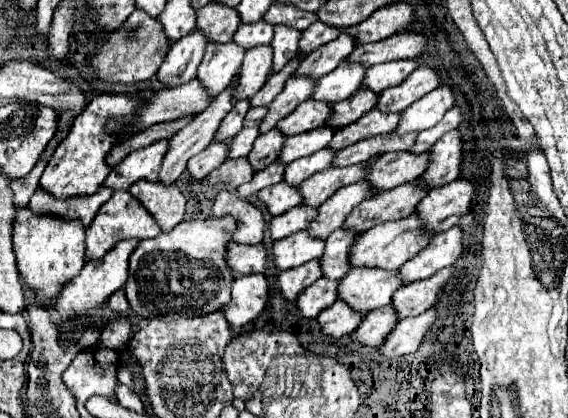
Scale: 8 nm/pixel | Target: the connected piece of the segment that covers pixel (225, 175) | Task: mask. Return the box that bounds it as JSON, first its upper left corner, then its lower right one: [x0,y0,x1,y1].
[204,157,254,189]

